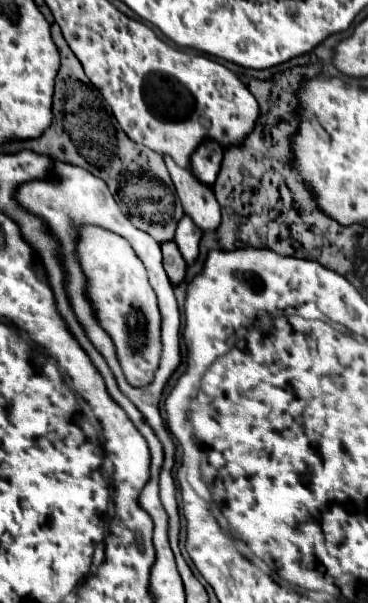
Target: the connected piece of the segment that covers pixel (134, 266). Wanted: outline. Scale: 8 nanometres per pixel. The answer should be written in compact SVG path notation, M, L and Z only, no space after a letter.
M97 225L77 227L75 255L87 279L85 297L91 303L97 323L115 345L117 361L127 383L133 387L149 385L161 359L161 313L143 261L127 239Z

